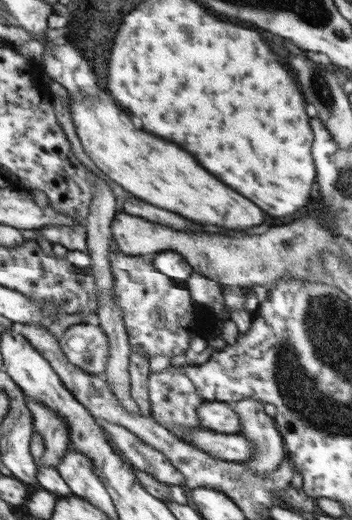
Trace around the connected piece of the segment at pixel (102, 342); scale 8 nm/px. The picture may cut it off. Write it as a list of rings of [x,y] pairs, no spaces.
[[[77,324],[60,337],[66,356],[76,366],[94,375],[104,375],[112,345],[103,326]]]

